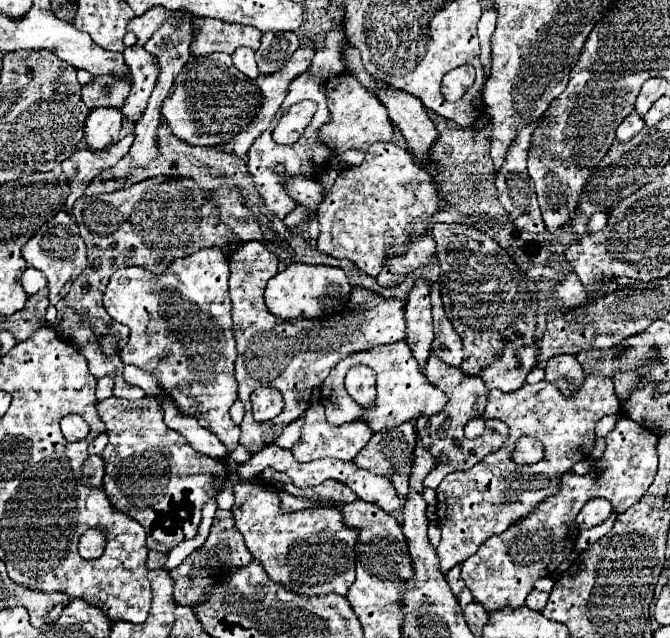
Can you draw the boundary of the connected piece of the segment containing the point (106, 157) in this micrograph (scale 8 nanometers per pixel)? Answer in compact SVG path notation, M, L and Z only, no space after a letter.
M129 133L121 141L101 149L77 149L65 163L63 163L63 173L67 177L67 183L71 187L71 193L67 197L67 207L71 211L71 205L83 195L85 187L89 185L89 179L97 177L103 169L113 167L121 157L129 153L131 143L135 141L135 135Z

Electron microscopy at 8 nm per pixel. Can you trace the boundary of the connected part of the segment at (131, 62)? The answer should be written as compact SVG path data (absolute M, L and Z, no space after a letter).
M125 47L121 51L125 65L129 67L129 77L131 77L131 93L121 109L125 119L135 123L141 117L141 111L145 111L145 103L149 101L149 95L153 91L153 83L157 81L157 63L155 59L143 49L143 47Z

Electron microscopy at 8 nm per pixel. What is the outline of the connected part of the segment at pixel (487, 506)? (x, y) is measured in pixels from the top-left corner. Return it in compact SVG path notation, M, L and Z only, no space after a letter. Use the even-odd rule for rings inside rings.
M599 373L587 375L583 385L571 397L565 397L555 383L545 379L535 385L523 385L511 393L491 389L487 393L485 413L471 419L465 427L467 437L479 437L489 419L501 419L509 425L509 439L499 451L489 453L471 469L447 475L437 487L435 515L441 529L441 543L437 547L441 573L445 575L445 571L471 557L491 535L503 533L513 523L527 517L545 497L557 495L561 491L563 475L571 473L573 465L587 459L593 451L595 423L611 413L619 413L613 379ZM523 435L535 437L543 443L545 451L541 461L533 465L517 465L513 461L513 449Z

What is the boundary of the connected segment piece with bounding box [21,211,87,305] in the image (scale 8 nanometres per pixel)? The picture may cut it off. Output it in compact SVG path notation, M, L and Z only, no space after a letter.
M59 211L53 215L21 249L23 257L29 265L39 269L47 277L47 289L49 289L49 303L57 305L61 297L67 295L67 287L81 275L81 271L87 267L87 253L85 253L85 241L79 235L79 227L73 221L73 217L65 211Z

